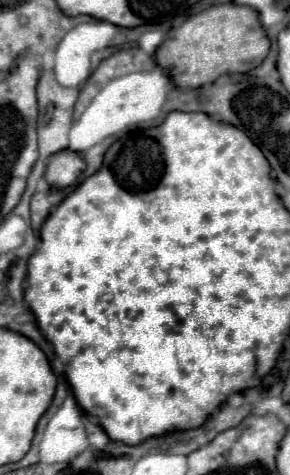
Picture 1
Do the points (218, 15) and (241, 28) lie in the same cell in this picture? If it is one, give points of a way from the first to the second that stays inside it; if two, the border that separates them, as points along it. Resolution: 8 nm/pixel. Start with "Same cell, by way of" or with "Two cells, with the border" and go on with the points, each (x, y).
Same cell, by way of (230, 23)

